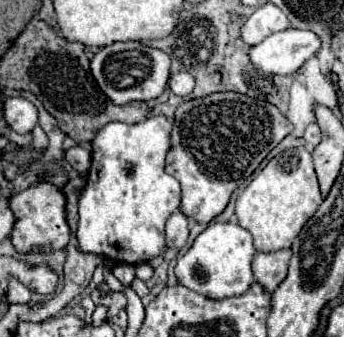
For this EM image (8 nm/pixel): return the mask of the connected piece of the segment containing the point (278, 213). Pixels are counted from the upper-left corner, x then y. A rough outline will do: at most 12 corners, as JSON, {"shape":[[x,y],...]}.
{"shape":[[286,149],[236,199],[258,251],[292,245],[322,203],[310,151]]}

